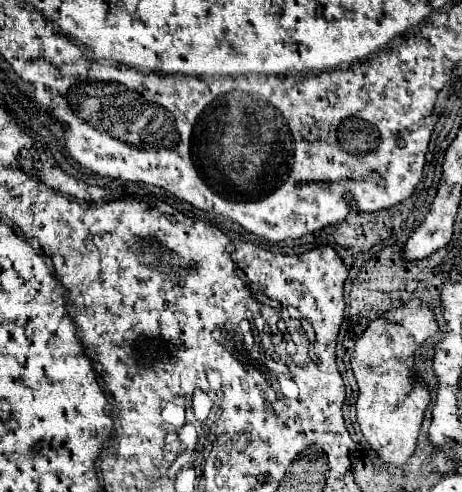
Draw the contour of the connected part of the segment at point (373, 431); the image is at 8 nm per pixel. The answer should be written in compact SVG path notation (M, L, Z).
M413 297L409 303L387 311L369 323L365 333L355 341L351 367L357 379L357 423L373 451L395 467L401 467L415 451L423 413L429 405L429 389L415 383L419 351L425 341L439 333L433 311Z

